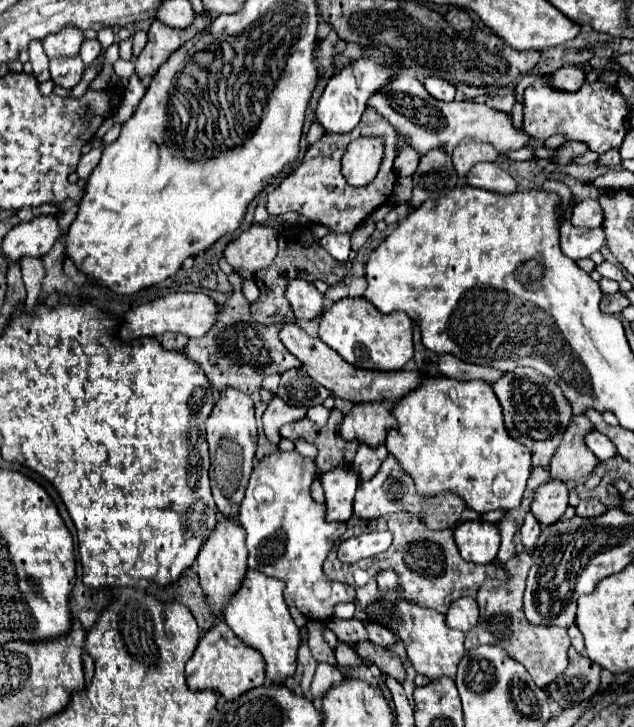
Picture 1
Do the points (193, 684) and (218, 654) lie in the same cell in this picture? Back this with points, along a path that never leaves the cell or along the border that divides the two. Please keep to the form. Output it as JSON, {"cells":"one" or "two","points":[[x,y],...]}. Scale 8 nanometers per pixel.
{"cells":"one","points":[[213,654]]}

